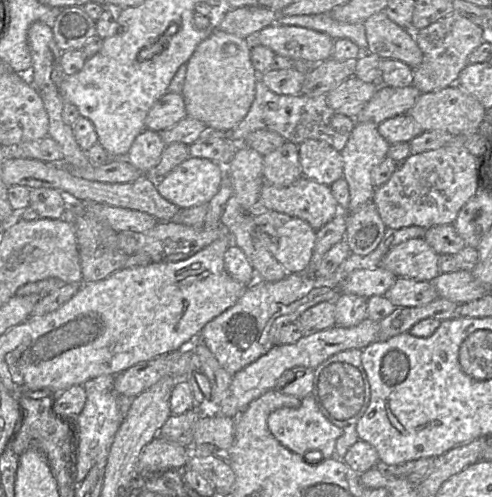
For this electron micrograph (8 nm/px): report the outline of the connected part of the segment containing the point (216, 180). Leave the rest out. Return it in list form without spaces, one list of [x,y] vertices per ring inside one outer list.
[[[189,157],[157,181],[160,195],[180,209],[208,204],[225,180],[225,167]]]

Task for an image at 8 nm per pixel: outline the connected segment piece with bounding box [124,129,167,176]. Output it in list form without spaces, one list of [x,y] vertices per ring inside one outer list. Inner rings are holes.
[[[145,129],[136,137],[124,158],[145,176],[152,176],[166,146],[160,133]]]

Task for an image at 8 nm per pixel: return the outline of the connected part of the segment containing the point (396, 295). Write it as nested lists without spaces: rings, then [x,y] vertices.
[[[403,277],[397,278],[384,296],[396,308],[423,306],[439,298],[437,290],[429,281]]]

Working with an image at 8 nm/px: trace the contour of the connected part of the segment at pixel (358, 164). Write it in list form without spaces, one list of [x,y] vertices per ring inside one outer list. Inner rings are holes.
[[[373,122],[355,124],[345,147],[340,152],[343,160],[343,177],[349,185],[350,200],[347,214],[372,201],[375,192],[372,171],[387,157],[389,147],[390,144],[380,135],[377,124]]]

